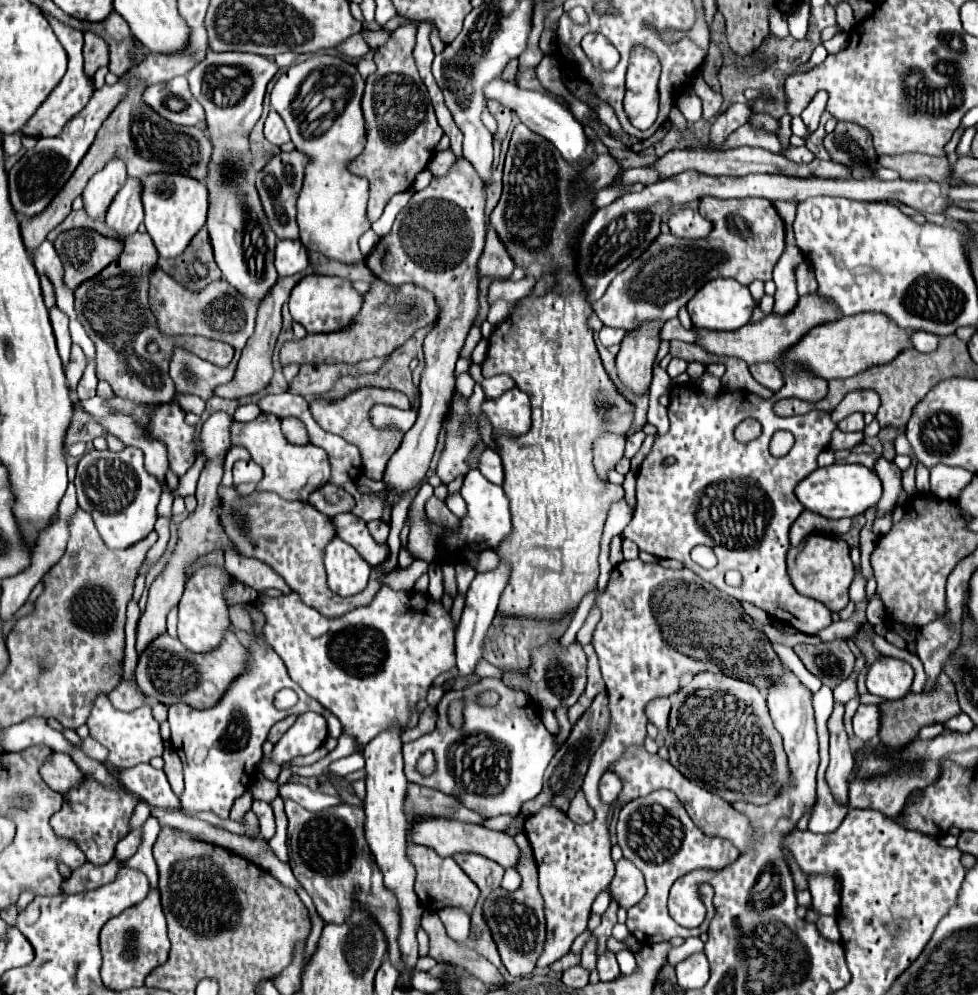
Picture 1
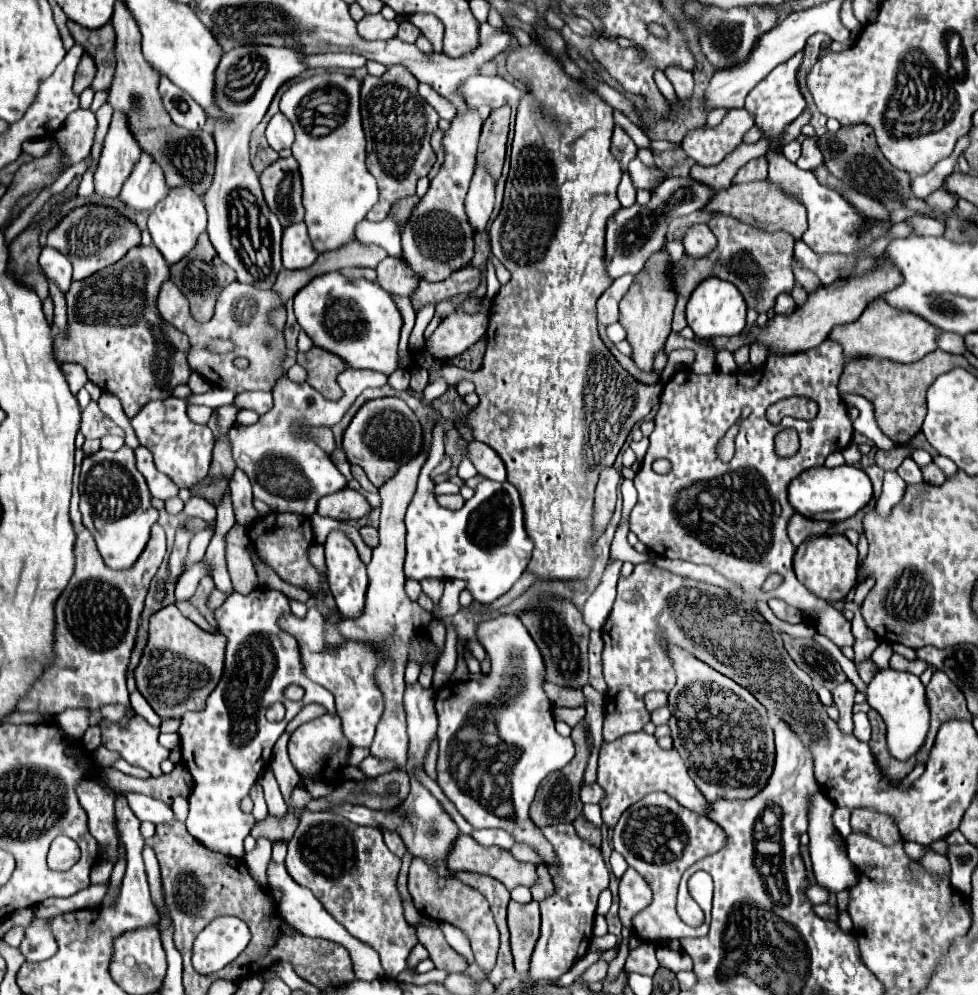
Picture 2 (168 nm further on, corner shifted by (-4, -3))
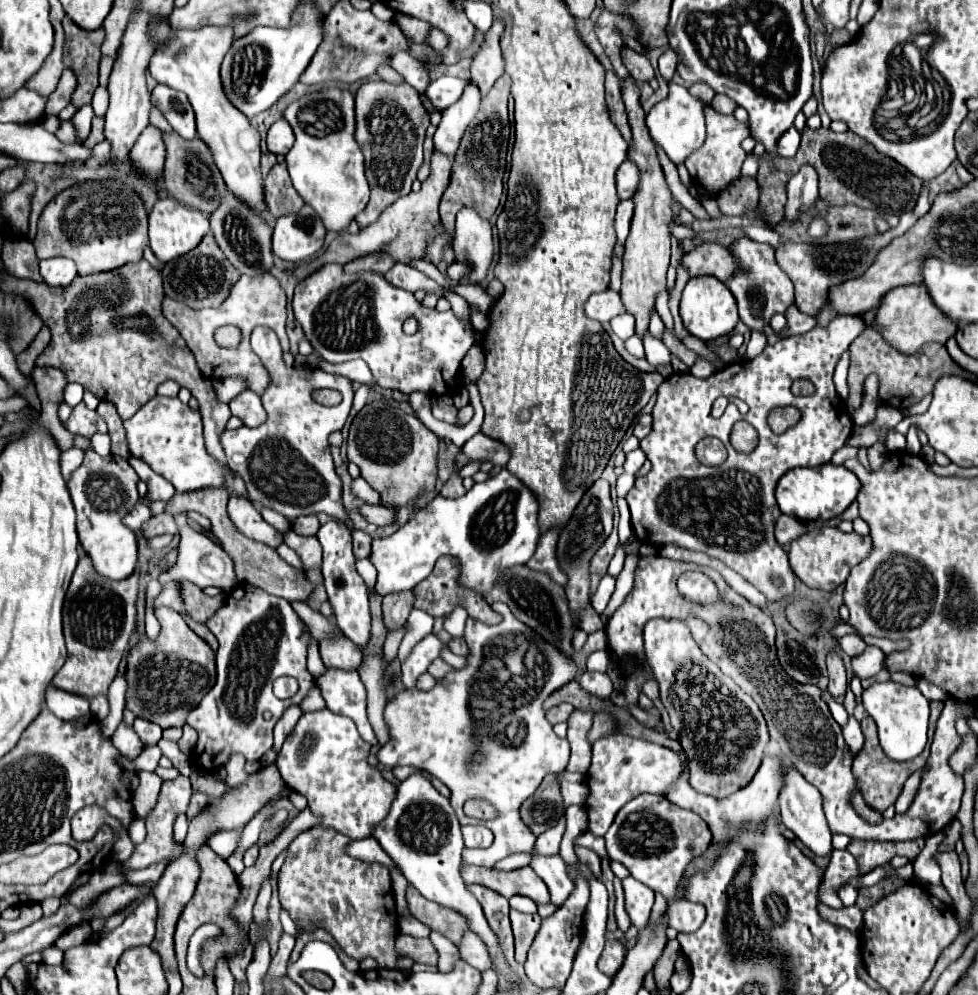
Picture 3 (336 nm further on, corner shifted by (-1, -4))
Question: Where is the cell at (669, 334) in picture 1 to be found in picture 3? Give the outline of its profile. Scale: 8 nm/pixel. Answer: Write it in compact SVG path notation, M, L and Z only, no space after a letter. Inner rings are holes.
M791 306L791 316L787 318L789 320L789 328L783 330L779 336L791 336L791 334L803 334L803 332L809 332L811 328L817 326L817 320L811 318L811 316L805 316L797 310L797 306Z

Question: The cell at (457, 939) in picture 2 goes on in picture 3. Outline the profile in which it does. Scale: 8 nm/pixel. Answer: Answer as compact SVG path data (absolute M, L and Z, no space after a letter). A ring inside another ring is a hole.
M431 932L429 940L431 940L433 946L439 950L439 952L437 952L437 954L439 954L439 970L449 972L449 970L453 968L453 964L457 962L457 958L459 958L459 948L457 948L451 940L447 940L445 936L441 936L441 934L437 934L437 932Z

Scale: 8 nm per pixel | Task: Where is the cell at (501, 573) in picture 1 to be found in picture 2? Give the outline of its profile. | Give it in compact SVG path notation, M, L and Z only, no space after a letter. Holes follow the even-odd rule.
M436 425L432 433L432 447L426 465L422 467L420 479L418 479L418 489L416 495L406 511L406 563L404 563L404 573L406 577L414 577L418 581L426 578L464 579L468 583L468 589L476 601L496 601L504 593L512 589L512 585L520 579L524 573L530 553L532 553L532 541L528 539L524 531L524 513L522 513L522 503L518 491L508 483L496 483L490 479L484 479L476 485L474 497L464 503L460 511L448 511L442 509L436 503L434 497L434 483L430 479L432 469L442 461L444 457L444 425Z

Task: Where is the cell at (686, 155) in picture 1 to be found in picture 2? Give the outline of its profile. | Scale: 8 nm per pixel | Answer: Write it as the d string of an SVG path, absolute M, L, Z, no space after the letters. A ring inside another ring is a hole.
M638 159L630 161L628 173L630 173L636 189L654 189L654 187L660 185L660 181L666 179L666 169L664 167L656 167L656 165L648 167Z

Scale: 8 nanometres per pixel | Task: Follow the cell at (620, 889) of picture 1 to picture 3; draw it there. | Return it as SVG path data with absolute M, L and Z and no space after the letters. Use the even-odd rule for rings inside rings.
M631 876L623 880L623 890L625 890L625 908L627 914L631 916L631 922L639 930L645 928L653 908L653 890Z

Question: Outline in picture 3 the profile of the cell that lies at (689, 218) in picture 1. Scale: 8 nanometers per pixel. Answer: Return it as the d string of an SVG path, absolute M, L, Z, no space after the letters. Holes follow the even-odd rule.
M715 242L701 244L695 250L687 252L681 264L691 278L715 276L721 282L727 282L729 278L733 278L733 274L741 270L741 266L737 266L737 258L733 258L733 252Z

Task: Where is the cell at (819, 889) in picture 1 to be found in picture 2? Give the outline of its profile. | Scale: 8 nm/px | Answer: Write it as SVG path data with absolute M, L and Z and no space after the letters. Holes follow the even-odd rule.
M816 793L812 797L812 805L810 805L810 825L808 825L810 857L812 857L812 865L814 865L816 885L824 887L828 893L840 893L840 891L850 889L852 885L856 885L858 871L848 861L844 839L840 837L840 833L832 825L832 811L834 811L834 805L832 805L832 801L828 801L828 797L824 797L824 793Z

